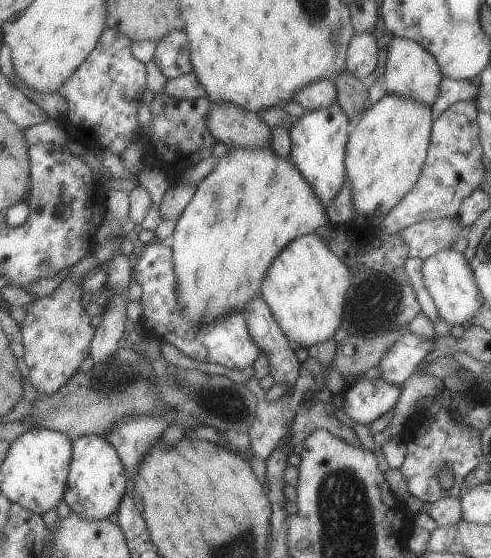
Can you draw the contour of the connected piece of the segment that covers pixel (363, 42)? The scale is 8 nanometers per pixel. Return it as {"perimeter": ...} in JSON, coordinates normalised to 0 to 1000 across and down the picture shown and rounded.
{"perimeter":[[[723,59],[709,77],[703,125],[723,140],[756,143],[756,131],[766,120],[768,86],[756,59]]]}

